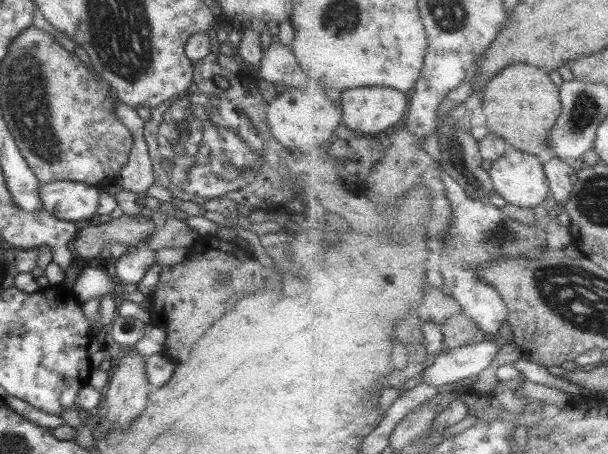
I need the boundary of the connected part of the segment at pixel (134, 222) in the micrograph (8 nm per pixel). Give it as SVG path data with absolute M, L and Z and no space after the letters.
M116 213L104 224L85 224L73 236L76 260L84 264L87 258L102 257L100 251L116 242L128 248L140 247L149 240L154 229L155 224L150 218L140 214L127 217Z

